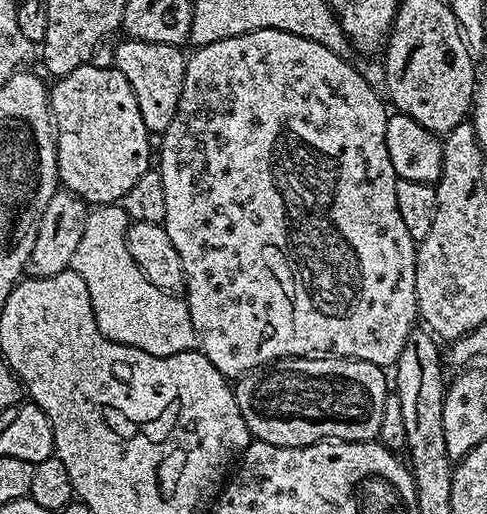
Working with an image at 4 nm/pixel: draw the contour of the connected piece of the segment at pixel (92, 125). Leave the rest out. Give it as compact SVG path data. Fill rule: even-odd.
M90 63L75 67L75 71L71 71L66 77L58 77L52 82L49 89L49 110L53 113L53 127L57 134L57 179L60 188L66 193L73 193L82 201L90 206L112 205L120 203L127 195L127 191L131 191L131 186L139 180L139 175L146 173L151 167L149 161L149 140L151 134L147 126L143 123L143 115L139 115L139 103L135 103L135 91L131 91L131 83L127 83L127 79L117 68L108 67L104 69L98 63Z

